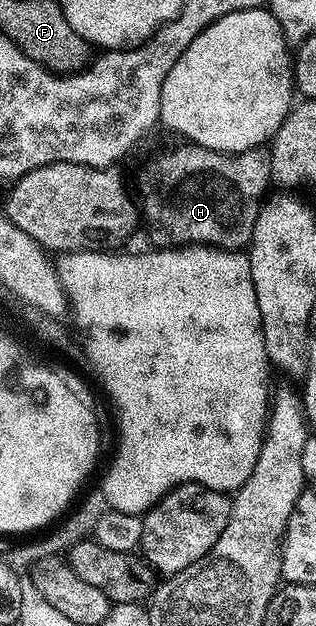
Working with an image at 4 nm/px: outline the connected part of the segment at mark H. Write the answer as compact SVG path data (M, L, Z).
M179 144L183 145L149 158L139 173L137 201L152 246L170 249L206 245L213 249L246 250L259 207L269 193L267 185L272 184L270 148L218 153L200 145Z

